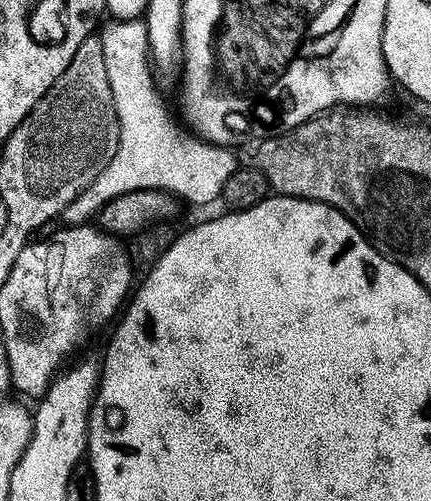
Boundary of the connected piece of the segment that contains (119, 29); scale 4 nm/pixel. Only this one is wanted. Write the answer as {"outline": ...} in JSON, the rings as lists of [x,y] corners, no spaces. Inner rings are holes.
{"outline":[[[106,19],[100,25],[99,35],[103,62],[107,66],[107,82],[111,82],[111,98],[119,118],[119,146],[115,150],[115,158],[111,158],[99,178],[95,178],[87,191],[80,192],[62,210],[60,219],[69,226],[88,224],[103,205],[111,202],[111,198],[131,194],[133,190],[163,190],[186,205],[216,201],[231,174],[237,171],[239,156],[229,146],[210,144],[200,138],[187,140],[173,125],[153,85],[155,73],[151,67],[149,35],[144,19]]]}

